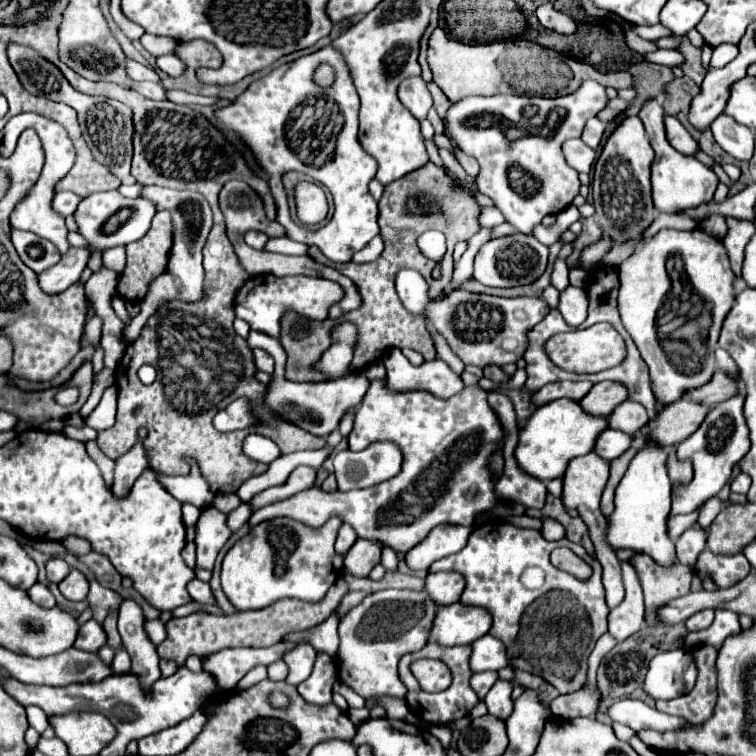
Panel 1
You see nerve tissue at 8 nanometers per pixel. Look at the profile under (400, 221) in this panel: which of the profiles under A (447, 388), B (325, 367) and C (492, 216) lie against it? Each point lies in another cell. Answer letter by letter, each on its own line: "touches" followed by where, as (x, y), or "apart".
A: touches (389, 351)
B: touches (352, 359)
C: touches (478, 218)

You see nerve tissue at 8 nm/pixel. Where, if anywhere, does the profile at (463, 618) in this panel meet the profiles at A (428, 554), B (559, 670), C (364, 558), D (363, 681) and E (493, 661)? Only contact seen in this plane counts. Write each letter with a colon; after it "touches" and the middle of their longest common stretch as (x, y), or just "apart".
A: apart
B: touches (481, 607)
C: apart
D: touches (433, 622)
E: touches (478, 637)

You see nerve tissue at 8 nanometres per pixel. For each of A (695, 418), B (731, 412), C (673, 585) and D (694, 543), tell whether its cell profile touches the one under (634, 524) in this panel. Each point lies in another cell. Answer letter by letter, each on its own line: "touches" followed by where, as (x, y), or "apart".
A: touches (657, 442)
B: touches (671, 499)
C: touches (655, 560)
D: touches (675, 551)

